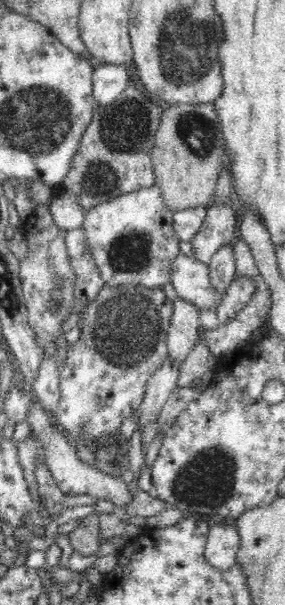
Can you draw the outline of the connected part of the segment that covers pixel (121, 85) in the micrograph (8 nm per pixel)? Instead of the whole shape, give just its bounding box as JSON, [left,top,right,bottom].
[93,64,130,105]

